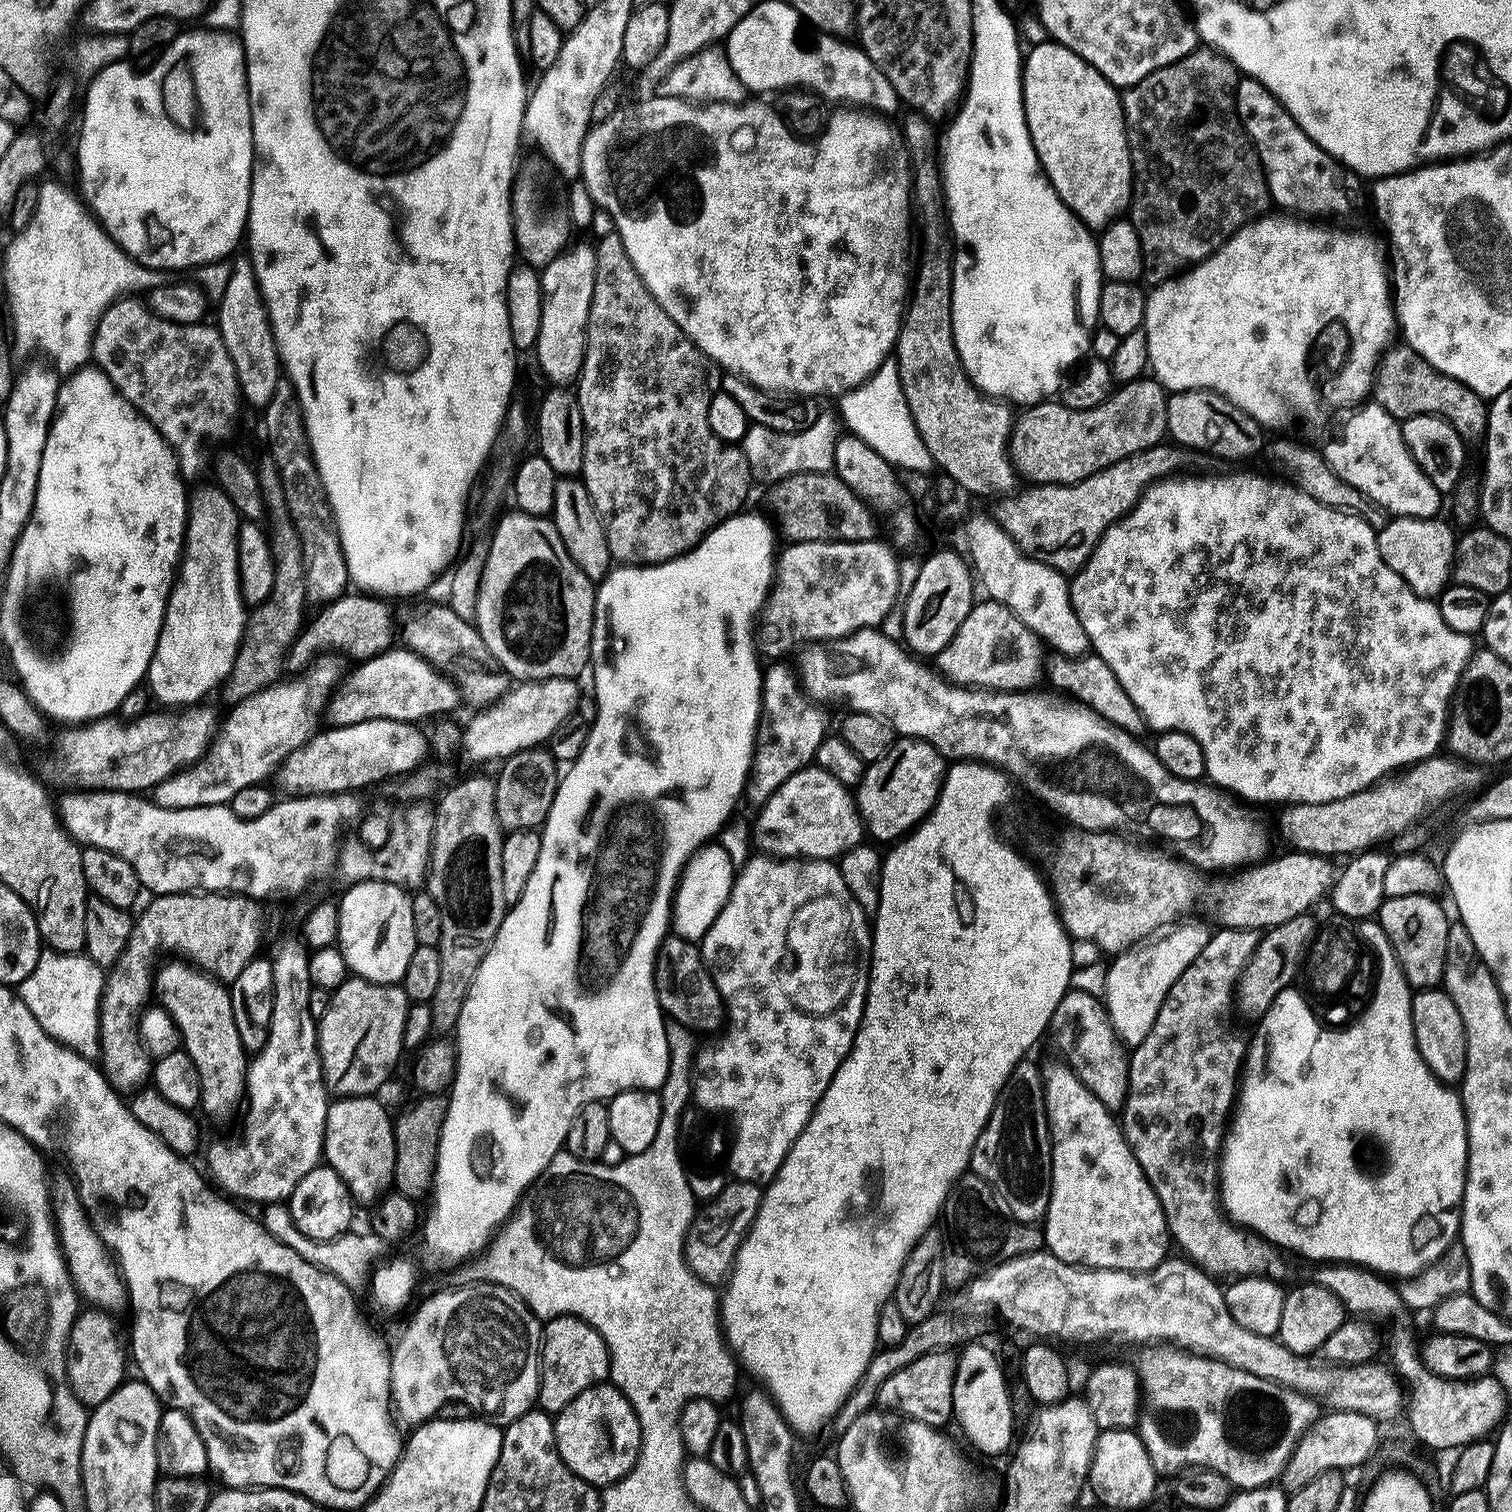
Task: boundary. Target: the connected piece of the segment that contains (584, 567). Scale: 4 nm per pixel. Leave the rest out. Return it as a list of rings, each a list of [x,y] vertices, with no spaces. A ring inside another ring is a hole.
[[[557,479],[554,506],[550,516],[574,566],[578,566],[578,570],[582,570],[582,574],[586,574],[586,578],[590,578],[594,582],[605,580],[614,567],[614,561],[610,554],[610,546],[606,542],[604,522],[596,513],[596,507],[586,490],[583,479]]]

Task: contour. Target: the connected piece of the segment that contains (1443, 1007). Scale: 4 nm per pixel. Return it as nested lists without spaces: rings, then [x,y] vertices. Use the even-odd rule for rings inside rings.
[[[1439,987],[1426,988],[1417,991],[1412,997],[1412,1029],[1418,1050],[1426,1062],[1426,1066],[1441,1082],[1456,1086],[1464,1079],[1466,1071],[1466,1038],[1464,1037],[1464,1027],[1462,1026],[1462,1014],[1458,1014],[1458,1006],[1448,997],[1447,992]]]

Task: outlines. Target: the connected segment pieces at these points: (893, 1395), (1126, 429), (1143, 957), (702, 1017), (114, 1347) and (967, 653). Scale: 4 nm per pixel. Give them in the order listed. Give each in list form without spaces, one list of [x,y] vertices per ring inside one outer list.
[[[933,1350],[910,1362],[898,1374],[886,1378],[882,1382],[879,1403],[885,1409],[891,1410],[910,1420],[921,1420],[931,1424],[933,1428],[943,1429],[947,1420],[953,1419],[952,1395],[954,1394],[954,1378],[956,1377],[955,1355],[948,1350]]]
[[[1141,378],[1121,383],[1108,399],[1086,410],[1068,408],[1063,402],[1025,407],[1024,413],[1015,417],[1008,437],[1008,458],[1013,469],[1033,485],[1076,484],[1114,462],[1161,443],[1168,430],[1168,397],[1159,380]]]
[[[1183,924],[1179,925],[1181,928],[1177,932],[1156,938],[1161,940],[1153,939],[1151,942],[1133,946],[1127,952],[1119,953],[1113,959],[1116,961],[1108,968],[1102,1003],[1108,1010],[1108,1017],[1117,1036],[1125,1045],[1141,1044],[1146,1034],[1150,1034],[1150,1026],[1154,1026],[1154,1018],[1158,1018],[1158,1010],[1170,986],[1178,982],[1186,966],[1190,966],[1190,962],[1194,962],[1196,955],[1206,946],[1209,929],[1204,929],[1200,924]]]
[[[669,934],[656,951],[656,997],[661,1009],[671,1019],[682,1023],[688,1029],[715,1033],[725,1017],[724,1001],[712,980],[708,965],[704,963],[699,947],[693,941]]]
[[[87,1310],[81,1311],[76,1317],[76,1321],[72,1323],[72,1329],[68,1335],[68,1351],[66,1359],[68,1362],[68,1384],[72,1388],[72,1392],[79,1398],[81,1404],[85,1406],[95,1406],[106,1402],[106,1398],[110,1398],[110,1394],[114,1394],[114,1390],[119,1388],[124,1376],[124,1356],[126,1360],[126,1348],[120,1345],[120,1336],[116,1333],[116,1324],[111,1315],[103,1310]]]
[[[985,599],[985,604],[973,603],[970,614],[962,622],[962,626],[954,634],[954,638],[943,650],[936,653],[934,664],[937,669],[951,683],[961,686],[975,686],[985,690],[999,690],[1001,692],[1014,692],[1028,690],[1033,687],[1036,679],[1043,677],[1046,672],[1045,645],[1039,636],[1034,634],[1025,624],[1019,620],[1005,604],[999,604],[997,600]]]

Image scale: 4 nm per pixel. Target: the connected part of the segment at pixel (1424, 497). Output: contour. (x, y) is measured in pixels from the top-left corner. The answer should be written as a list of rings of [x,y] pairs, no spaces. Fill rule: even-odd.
[[[1368,403],[1356,410],[1361,410],[1361,412],[1356,412],[1349,418],[1348,425],[1344,428],[1344,444],[1348,448],[1372,448],[1372,453],[1367,456],[1366,453],[1360,452],[1356,460],[1347,464],[1344,461],[1343,442],[1332,440],[1325,448],[1322,448],[1324,459],[1341,478],[1347,480],[1350,486],[1360,489],[1373,504],[1389,513],[1392,511],[1392,514],[1397,517],[1419,516],[1424,518],[1435,513],[1432,511],[1439,506],[1442,493],[1432,485],[1430,478],[1426,478],[1426,474],[1422,474],[1422,470],[1408,453],[1408,447],[1400,433],[1400,424],[1389,412],[1382,410],[1380,404]]]

